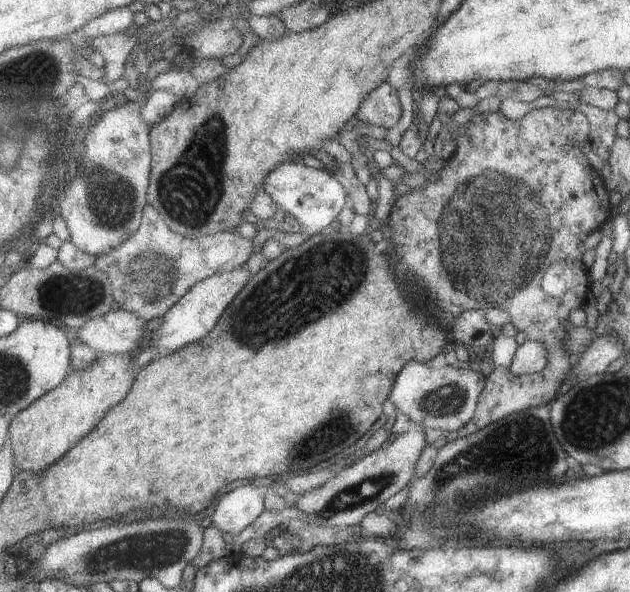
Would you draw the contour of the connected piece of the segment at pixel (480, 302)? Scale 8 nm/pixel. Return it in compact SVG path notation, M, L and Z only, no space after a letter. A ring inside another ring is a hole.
M546 106L532 110L519 120L508 119L500 112L482 113L475 115L465 127L466 131L455 140L454 155L446 161L445 169L437 172L441 174L440 180L425 183L423 189L414 189L412 193L399 196L393 205L387 222L387 233L392 239L389 253L398 276L405 278L408 285L425 285L431 291L431 299L436 299L435 303L446 313L459 316L468 310L505 308L511 315L511 323L527 335L527 340L543 342L547 364L541 372L523 376L497 366L486 377L485 388L470 423L454 431L425 431L427 444L437 450L506 416L556 399L574 364L573 354L565 347L566 333L563 329L572 310L585 306L593 283L582 261L586 251L584 242L592 232L601 230L613 215L606 183L581 150L582 143L590 140L590 124L578 110ZM559 253L563 253L563 269L571 273L571 277L565 295L553 298L541 288L541 277L547 267L557 261Z

